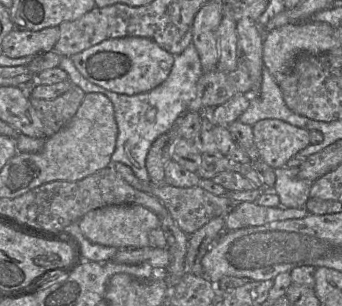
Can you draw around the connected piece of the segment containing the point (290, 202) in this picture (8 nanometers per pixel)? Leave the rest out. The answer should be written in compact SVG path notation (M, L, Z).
M283 166L281 168L274 169L274 173L276 176L276 181L272 189L266 189L266 190L272 190L274 191L280 199L280 206L284 208L304 208L305 203L309 198L309 189L310 186L314 181L307 181L298 178L298 173L299 173L299 167L287 167Z

